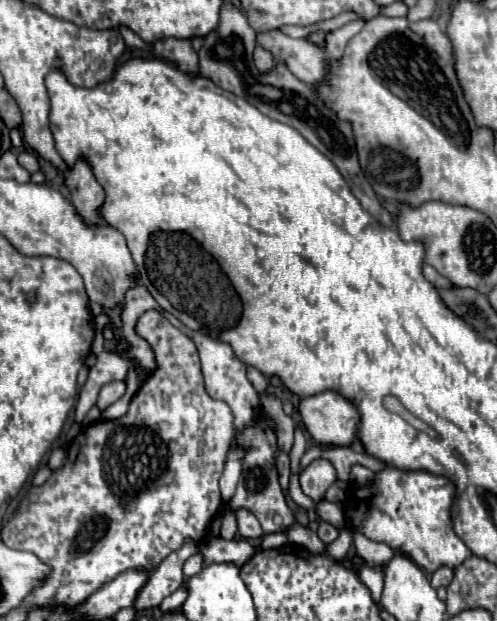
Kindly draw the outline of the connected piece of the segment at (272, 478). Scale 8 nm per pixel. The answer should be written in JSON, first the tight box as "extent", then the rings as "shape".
{"extent":[230,418,328,556],"shape":[[[260,418],[258,424],[254,428],[246,428],[238,440],[234,440],[234,444],[242,444],[246,446],[248,454],[244,460],[244,468],[242,468],[242,476],[236,488],[236,494],[230,500],[230,508],[232,510],[240,510],[246,508],[250,510],[262,524],[264,533],[274,533],[284,530],[287,534],[288,540],[292,544],[304,546],[308,552],[312,554],[322,554],[328,556],[326,552],[326,544],[308,528],[300,526],[294,522],[294,516],[286,504],[286,498],[282,494],[280,482],[278,482],[278,472],[274,466],[274,452],[276,452],[276,434],[264,424],[264,420]]]}

